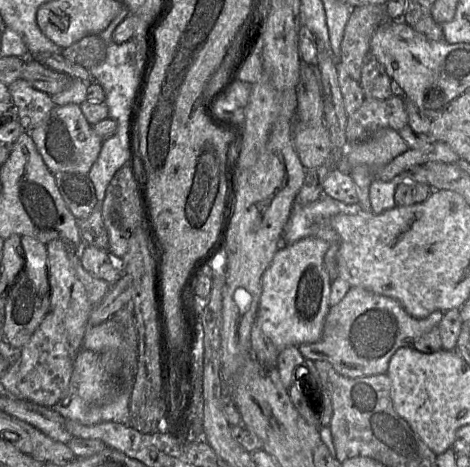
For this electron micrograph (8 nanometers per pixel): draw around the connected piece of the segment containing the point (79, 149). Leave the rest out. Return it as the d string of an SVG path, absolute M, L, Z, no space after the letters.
M74 103L55 105L46 119L29 134L44 163L53 174L57 172L88 174L99 156L104 140L94 132L80 105Z

